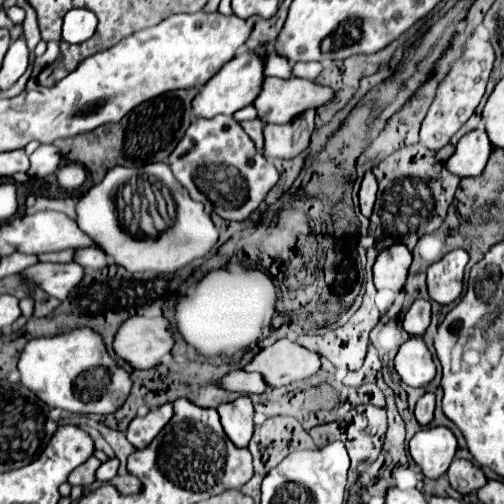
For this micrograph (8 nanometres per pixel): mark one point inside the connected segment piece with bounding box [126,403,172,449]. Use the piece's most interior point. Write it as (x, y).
(142, 430)

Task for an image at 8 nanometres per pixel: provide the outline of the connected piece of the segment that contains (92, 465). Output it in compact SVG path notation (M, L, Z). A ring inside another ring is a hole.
M90 457L86 463L82 463L80 467L76 467L70 477L68 477L68 483L72 487L80 485L80 487L88 487L96 481L96 469L100 467L100 461L96 457Z

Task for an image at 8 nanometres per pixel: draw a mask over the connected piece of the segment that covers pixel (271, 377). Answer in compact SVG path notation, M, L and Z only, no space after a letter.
M280 339L274 345L262 349L244 367L244 371L260 373L270 389L312 377L318 369L320 369L318 355L292 343L290 339Z

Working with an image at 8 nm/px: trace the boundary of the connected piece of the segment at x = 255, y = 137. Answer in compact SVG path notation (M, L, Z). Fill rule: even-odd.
M258 119L254 121L248 121L248 123L240 123L240 127L246 131L246 135L254 141L254 145L260 149L264 145L264 139L262 139L262 123Z

